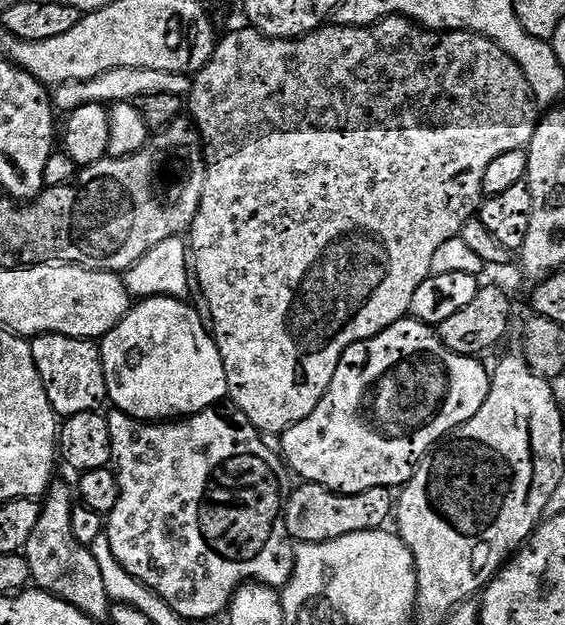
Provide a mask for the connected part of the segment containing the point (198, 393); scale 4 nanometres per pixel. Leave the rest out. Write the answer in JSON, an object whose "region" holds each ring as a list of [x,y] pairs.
{"region":[[[171,297],[140,299],[131,312],[101,340],[99,352],[105,369],[105,385],[110,406],[129,417],[150,425],[160,421],[178,421],[222,404],[228,398],[225,365],[204,316],[190,307],[190,302]]]}

